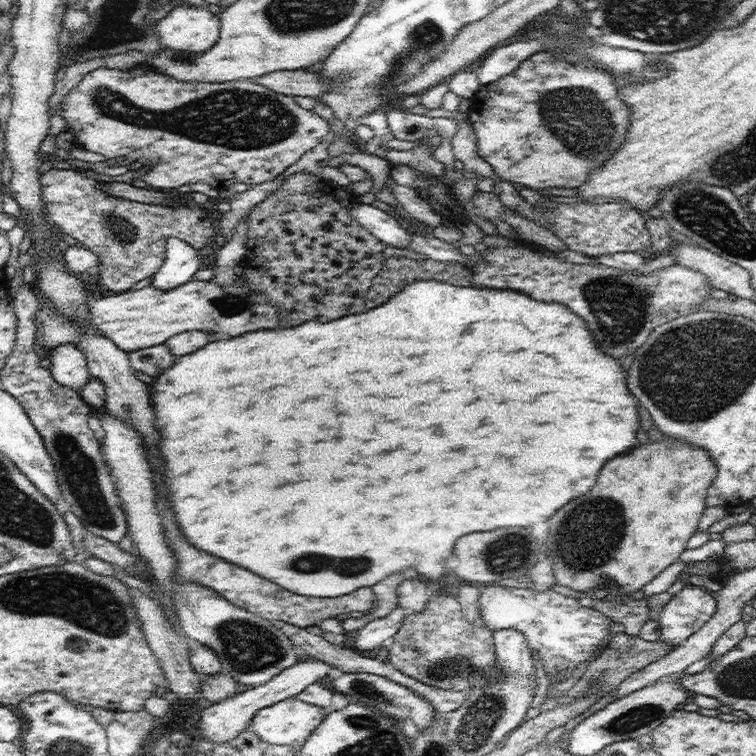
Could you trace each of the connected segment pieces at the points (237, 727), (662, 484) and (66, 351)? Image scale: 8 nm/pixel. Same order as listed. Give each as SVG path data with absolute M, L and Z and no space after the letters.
M316 659L301 661L294 664L294 666L290 666L290 668L285 668L274 676L272 680L264 684L255 685L253 688L246 690L246 692L232 696L232 698L212 703L211 706L206 707L201 712L199 723L200 734L208 740L217 743L225 743L235 739L242 730L251 724L251 720L258 710L272 706L282 700L296 697L306 686L310 686L329 675L332 672L332 667L332 665Z
M664 438L660 442L636 446L628 454L610 460L602 468L596 486L588 494L570 500L570 504L552 516L550 530L541 542L543 551L538 554L537 562L544 556L550 558L559 585L586 593L596 589L604 594L630 595L680 559L697 531L702 512L707 507L708 488L717 473L716 464L702 448L682 444L680 440Z
M72 343L51 348L43 356L50 359L50 374L66 387L80 390L91 377L84 353Z

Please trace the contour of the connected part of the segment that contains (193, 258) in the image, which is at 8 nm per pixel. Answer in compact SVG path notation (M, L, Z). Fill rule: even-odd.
M178 237L166 240L165 261L151 278L151 285L162 290L170 290L192 280L200 270L202 257L198 249Z

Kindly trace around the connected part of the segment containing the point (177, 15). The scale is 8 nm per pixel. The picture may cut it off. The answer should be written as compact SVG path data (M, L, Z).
M176 5L165 18L157 21L157 39L163 46L169 46L174 50L206 52L210 50L220 34L221 16L213 14L208 8L195 5Z

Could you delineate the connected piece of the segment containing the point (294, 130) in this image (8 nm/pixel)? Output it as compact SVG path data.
M146 64L137 65L127 70L113 70L101 67L89 71L76 88L72 87L70 92L65 94L60 108L62 109L60 115L66 120L66 129L74 130L76 146L80 146L84 150L90 150L90 152L98 152L98 154L102 154L106 158L108 158L108 152L110 152L110 158L128 156L128 154L138 152L138 150L142 150L142 154L148 154L148 157L154 154L154 156L158 156L158 164L156 164L156 168L152 168L151 185L158 190L174 192L183 191L188 184L194 182L205 182L214 188L226 188L231 184L236 184L236 182L245 182L253 186L272 180L282 174L288 166L296 164L300 160L300 156L307 150L314 148L320 142L320 138L326 136L331 129L331 126L313 110L302 108L294 100L294 96L274 92L269 88L256 84L253 80L240 79L226 83L178 82L178 80L174 80L170 76L162 76L162 74L155 73L152 69L148 69Z

